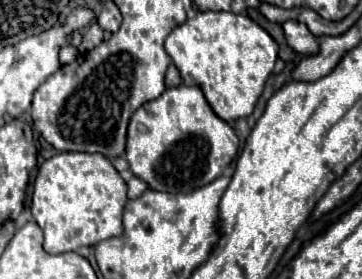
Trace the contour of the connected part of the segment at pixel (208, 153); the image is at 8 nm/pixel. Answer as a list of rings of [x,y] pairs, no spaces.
[[[197,86],[167,88],[159,98],[143,104],[131,116],[127,128],[125,154],[129,170],[157,192],[185,194],[211,184],[233,162],[237,150],[239,140],[233,128],[211,110]]]

